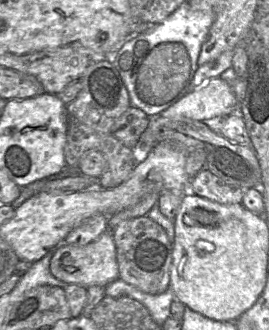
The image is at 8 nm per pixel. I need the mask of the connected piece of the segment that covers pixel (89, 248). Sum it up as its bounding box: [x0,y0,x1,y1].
[50,230,119,288]

